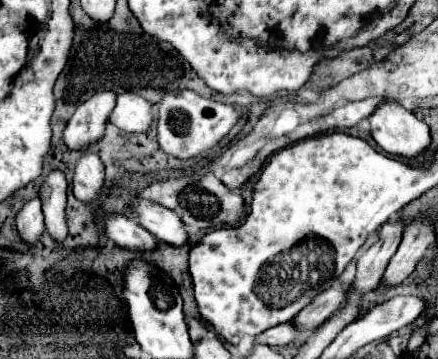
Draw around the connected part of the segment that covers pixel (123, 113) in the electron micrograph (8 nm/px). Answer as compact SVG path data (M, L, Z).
M123 92L117 96L117 106L109 118L111 124L125 132L149 132L153 124L153 104L135 92Z

